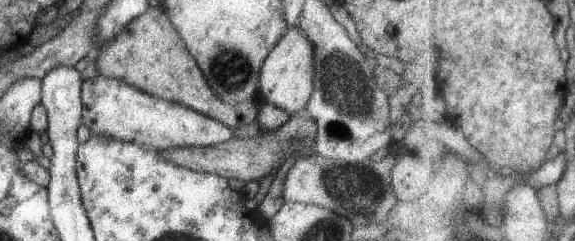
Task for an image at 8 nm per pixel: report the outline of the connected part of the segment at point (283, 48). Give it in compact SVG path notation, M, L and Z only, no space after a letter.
M293 25L277 41L260 68L258 91L267 102L289 111L290 116L306 108L314 87L314 52L309 37Z

